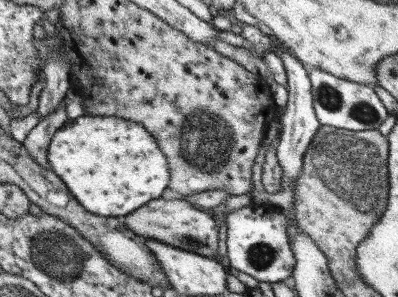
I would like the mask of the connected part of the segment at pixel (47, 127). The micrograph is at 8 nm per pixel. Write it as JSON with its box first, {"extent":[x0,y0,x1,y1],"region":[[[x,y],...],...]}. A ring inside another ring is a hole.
{"extent":[20,100,68,169],"region":[[[61,100],[59,107],[39,119],[37,124],[27,133],[20,143],[25,151],[35,160],[35,163],[43,169],[49,169],[49,161],[46,158],[46,149],[53,132],[64,125],[68,120],[65,115],[65,103]]]}

